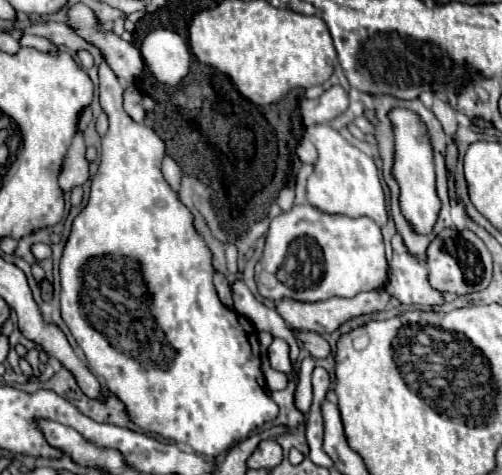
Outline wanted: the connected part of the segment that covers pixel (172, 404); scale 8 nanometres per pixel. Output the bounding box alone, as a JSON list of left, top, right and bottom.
[61,62,279,458]

